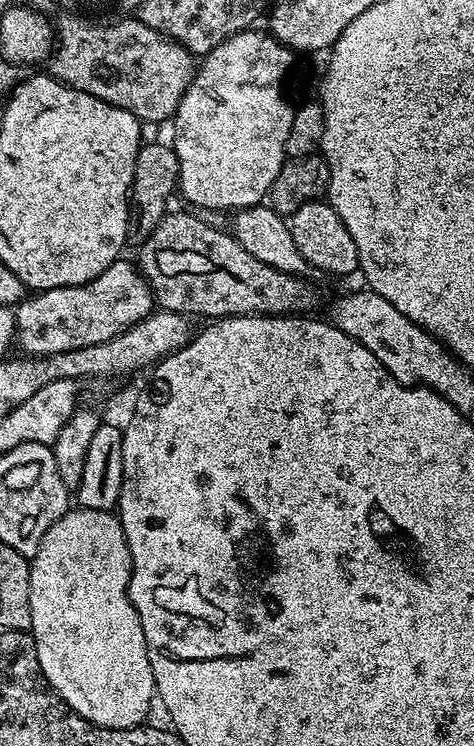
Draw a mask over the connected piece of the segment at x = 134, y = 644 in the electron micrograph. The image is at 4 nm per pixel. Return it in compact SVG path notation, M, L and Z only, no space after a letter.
M73 507L65 512L50 530L42 538L38 550L30 558L30 622L32 637L38 650L38 662L40 669L44 671L44 677L48 685L53 688L63 700L73 708L82 718L86 718L92 724L103 728L138 728L145 723L144 720L151 710L151 700L154 700L156 683L154 674L150 670L150 658L146 646L146 634L142 634L142 622L138 618L138 610L134 610L132 600L128 596L128 583L132 577L132 555L126 542L126 534L122 530L122 522L115 511L103 512L102 510L90 510L89 508Z

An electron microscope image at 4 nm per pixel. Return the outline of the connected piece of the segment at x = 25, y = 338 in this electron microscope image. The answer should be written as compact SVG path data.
M127 258L114 261L88 284L45 288L15 305L16 338L21 353L32 358L53 356L82 346L94 346L130 330L154 310L150 286L139 267Z

